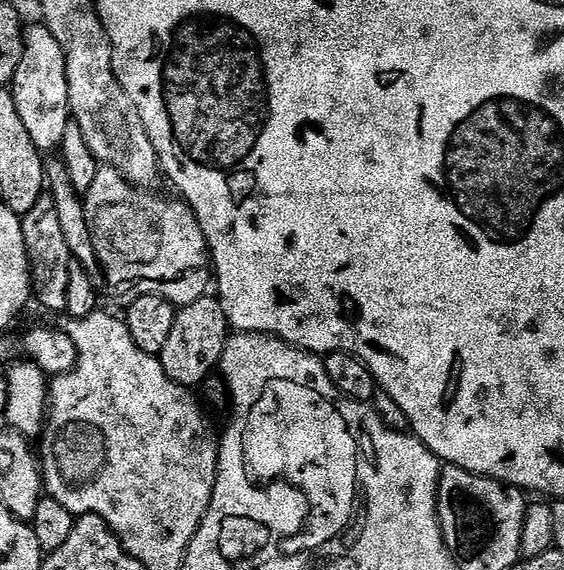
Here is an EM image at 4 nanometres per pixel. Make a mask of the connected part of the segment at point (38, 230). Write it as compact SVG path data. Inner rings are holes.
M45 194L25 214L20 222L22 238L26 242L28 269L32 275L32 295L35 303L40 303L48 312L66 313L66 294L70 290L70 246L66 246L66 237L62 225L58 222L58 210L54 198Z

